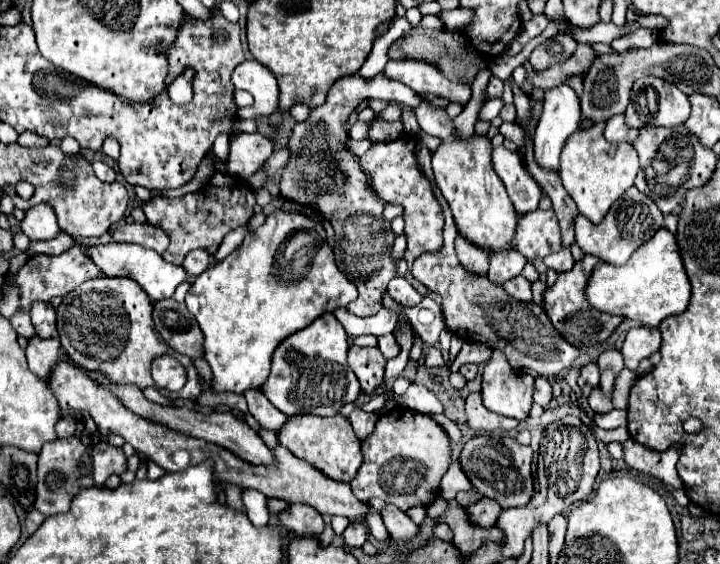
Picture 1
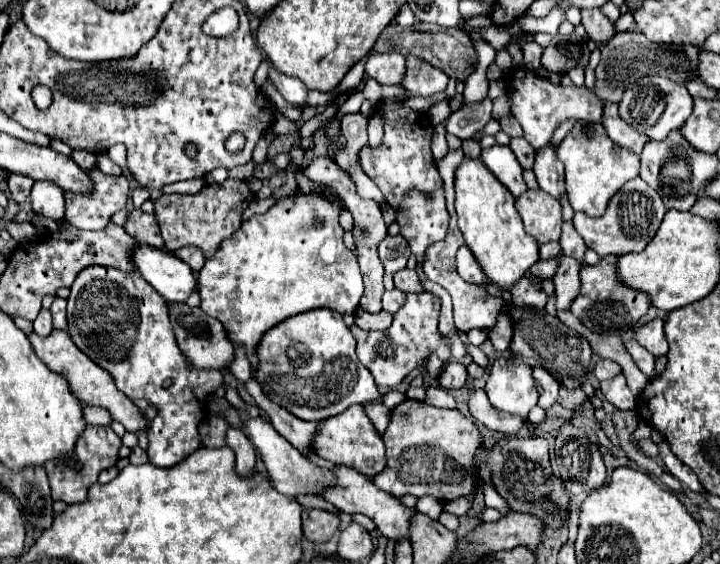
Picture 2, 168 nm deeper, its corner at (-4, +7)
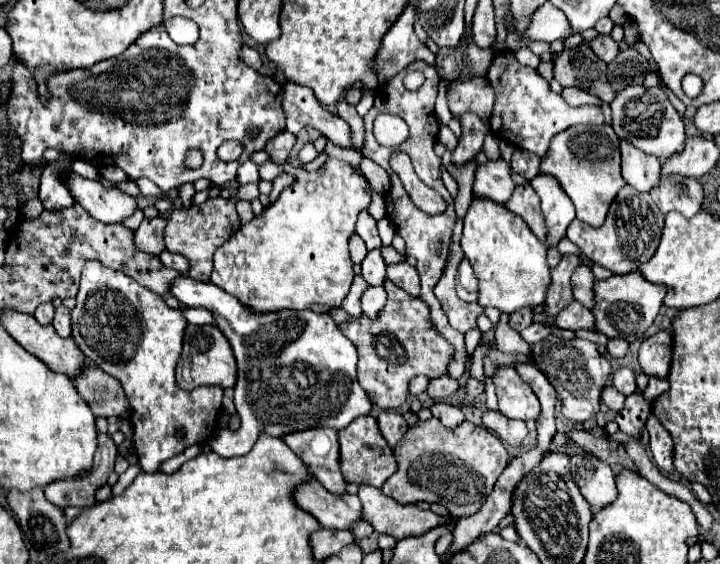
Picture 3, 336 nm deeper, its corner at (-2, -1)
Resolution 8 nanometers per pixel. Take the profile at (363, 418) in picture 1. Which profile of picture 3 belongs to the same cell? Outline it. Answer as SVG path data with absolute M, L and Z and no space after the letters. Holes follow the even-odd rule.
M382 411L378 415L378 427L380 427L380 433L382 437L386 439L386 443L390 447L394 447L400 437L406 433L408 429L408 423L404 421L404 417L400 413L394 413L394 411Z

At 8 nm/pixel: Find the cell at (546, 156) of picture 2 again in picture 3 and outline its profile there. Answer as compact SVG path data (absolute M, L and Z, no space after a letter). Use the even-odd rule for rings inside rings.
M536 175L530 181L530 185L534 187L534 191L538 193L538 197L542 201L542 213L544 213L546 225L548 225L546 243L556 247L558 241L566 235L566 227L570 225L570 221L576 217L574 209L572 209L572 201L568 201L568 195L564 195L564 191L560 191L556 177Z

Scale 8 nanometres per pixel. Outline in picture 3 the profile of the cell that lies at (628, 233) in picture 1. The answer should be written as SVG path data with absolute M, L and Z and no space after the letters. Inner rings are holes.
M624 185L616 195L614 203L610 205L610 215L606 217L602 227L590 227L574 219L568 225L566 237L590 261L606 267L616 275L624 275L624 273L636 271L642 263L646 263L654 255L662 235L662 227L664 227L664 215L658 209L658 205L652 201L652 197L648 193L634 189L632 185Z

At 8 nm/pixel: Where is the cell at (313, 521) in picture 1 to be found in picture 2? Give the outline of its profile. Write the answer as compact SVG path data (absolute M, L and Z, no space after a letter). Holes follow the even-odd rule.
M304 509L302 513L302 529L308 541L326 543L340 527L338 515L320 509Z

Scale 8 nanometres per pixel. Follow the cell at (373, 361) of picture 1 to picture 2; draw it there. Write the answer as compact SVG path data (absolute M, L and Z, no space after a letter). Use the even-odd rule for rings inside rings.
M422 291L422 293L408 293L406 303L394 315L392 325L386 331L362 331L360 327L352 325L350 331L358 341L356 353L360 363L374 375L376 385L382 387L398 387L406 375L410 375L422 361L428 359L430 353L436 353L444 363L450 363L452 353L446 337L438 331L438 315L440 315L440 301L436 295Z

